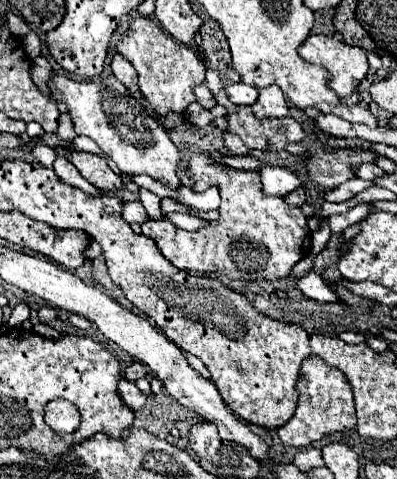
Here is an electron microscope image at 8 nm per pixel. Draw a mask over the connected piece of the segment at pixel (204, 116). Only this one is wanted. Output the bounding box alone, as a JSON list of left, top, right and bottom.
[184,104,226,126]

